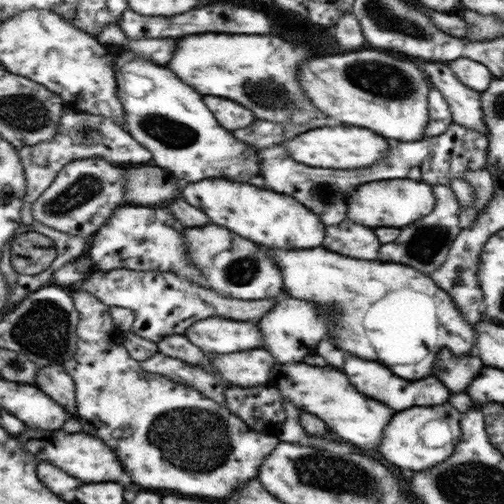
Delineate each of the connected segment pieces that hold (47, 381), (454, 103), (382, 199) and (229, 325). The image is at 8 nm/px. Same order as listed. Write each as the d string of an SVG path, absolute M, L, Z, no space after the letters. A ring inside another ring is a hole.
M62 365L42 367L37 374L42 380L42 390L46 390L54 402L61 403L70 412L70 417L74 418L77 414L74 381L65 368Z
M422 60L421 68L430 75L434 88L444 95L444 101L450 107L453 122L488 137L488 125L484 121L484 111L480 103L481 92L462 84L448 64Z
M409 178L380 180L362 184L350 192L348 218L370 228L376 228L376 226L403 228L429 216L436 206L437 198L430 183Z
M212 316L196 321L185 331L185 335L193 345L196 344L202 349L202 352L226 354L262 347L262 331L252 321L236 322L232 319Z

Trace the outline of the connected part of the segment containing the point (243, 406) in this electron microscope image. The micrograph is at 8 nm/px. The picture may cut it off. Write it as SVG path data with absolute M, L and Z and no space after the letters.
M268 385L228 386L227 408L253 431L279 436L287 416L278 388Z

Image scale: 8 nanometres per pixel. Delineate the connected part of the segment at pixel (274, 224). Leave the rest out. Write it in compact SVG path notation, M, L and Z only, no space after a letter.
M210 178L202 182L192 182L182 194L186 202L206 210L212 222L226 226L235 234L249 239L257 245L270 249L304 250L316 248L324 240L324 224L318 215L290 195L271 191L259 182L232 182L226 178Z

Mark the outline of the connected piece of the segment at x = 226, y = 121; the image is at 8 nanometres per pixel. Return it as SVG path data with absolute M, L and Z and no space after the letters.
M204 96L208 107L216 116L217 121L221 123L226 130L236 130L246 128L254 122L254 116L250 110L244 106L236 104L234 100L216 96Z

